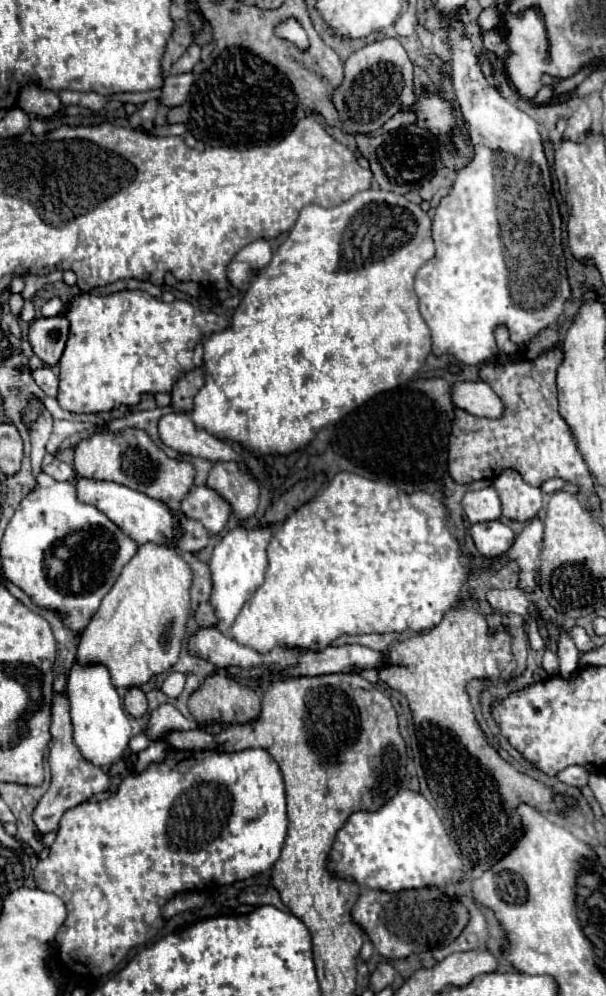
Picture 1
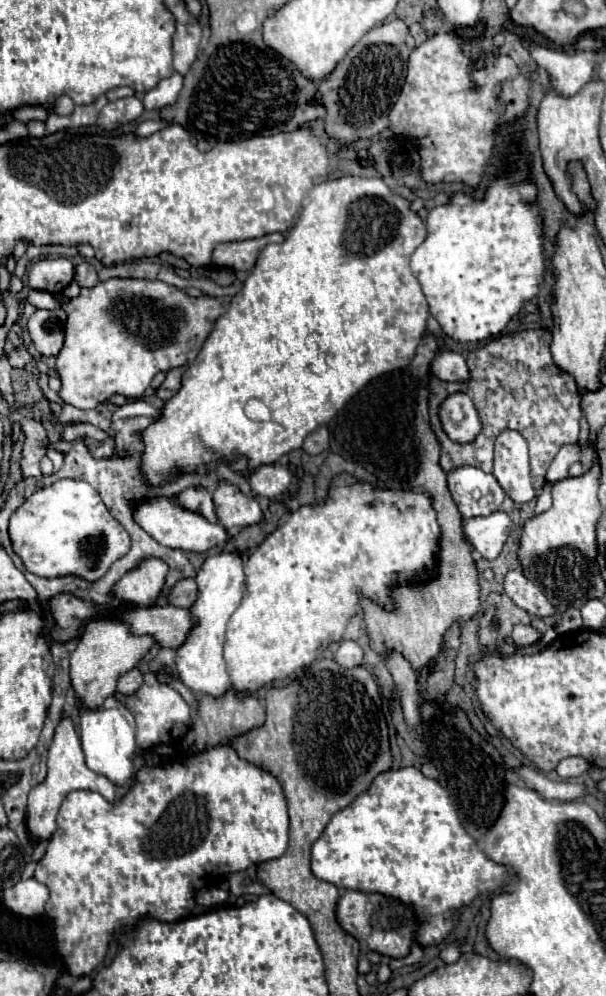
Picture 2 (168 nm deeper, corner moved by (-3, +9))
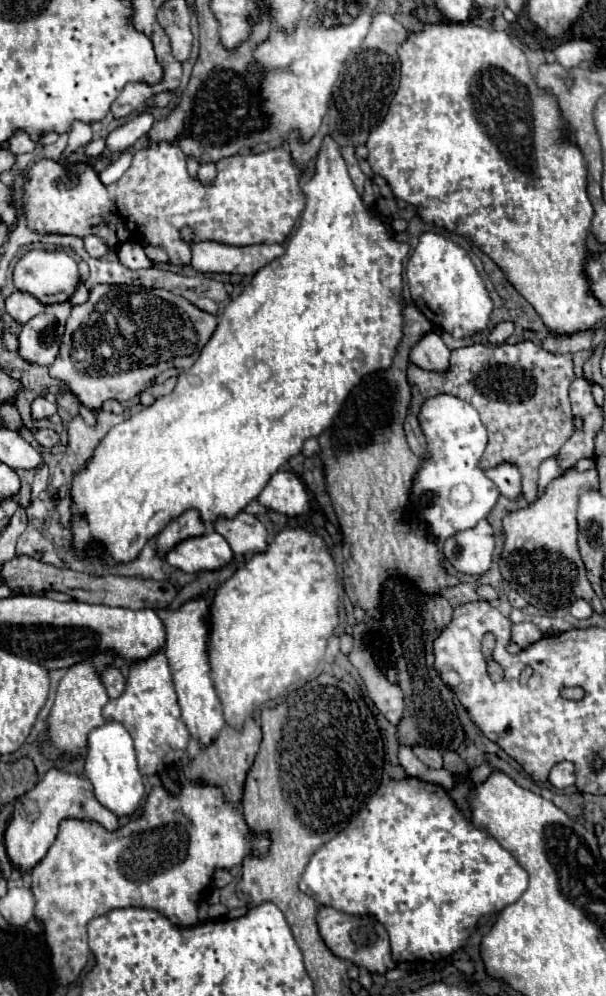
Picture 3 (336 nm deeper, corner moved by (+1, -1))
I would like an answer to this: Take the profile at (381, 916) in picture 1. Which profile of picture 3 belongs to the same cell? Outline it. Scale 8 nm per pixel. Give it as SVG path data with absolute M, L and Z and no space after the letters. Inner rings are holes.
M321 906L317 912L317 924L319 924L319 932L321 932L325 944L329 946L329 950L335 956L339 956L343 960L351 960L357 966L367 968L371 974L383 974L385 970L395 968L395 962L391 958L387 930L375 916L369 916L369 914L353 916L353 914L345 914L345 912L339 912L329 906Z

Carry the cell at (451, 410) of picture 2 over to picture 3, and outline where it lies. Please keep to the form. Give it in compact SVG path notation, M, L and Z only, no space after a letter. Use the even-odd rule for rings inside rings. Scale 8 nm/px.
M439 394L439 396L429 398L421 406L419 418L421 418L421 426L423 426L431 456L429 456L429 460L421 462L421 468L413 482L413 512L409 512L409 518L425 520L431 534L437 536L437 540L445 542L455 532L473 528L479 520L487 518L487 514L493 510L493 506L499 498L499 490L479 468L479 458L487 446L487 430L481 424L479 412L469 402L465 402L457 396L449 396L449 394Z

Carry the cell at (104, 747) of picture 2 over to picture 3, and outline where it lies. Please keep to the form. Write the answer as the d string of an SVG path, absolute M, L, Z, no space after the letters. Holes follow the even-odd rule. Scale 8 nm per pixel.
M107 720L107 724L89 732L85 754L85 776L93 782L95 796L117 816L133 814L143 798L143 780L137 770L133 740L121 722Z

